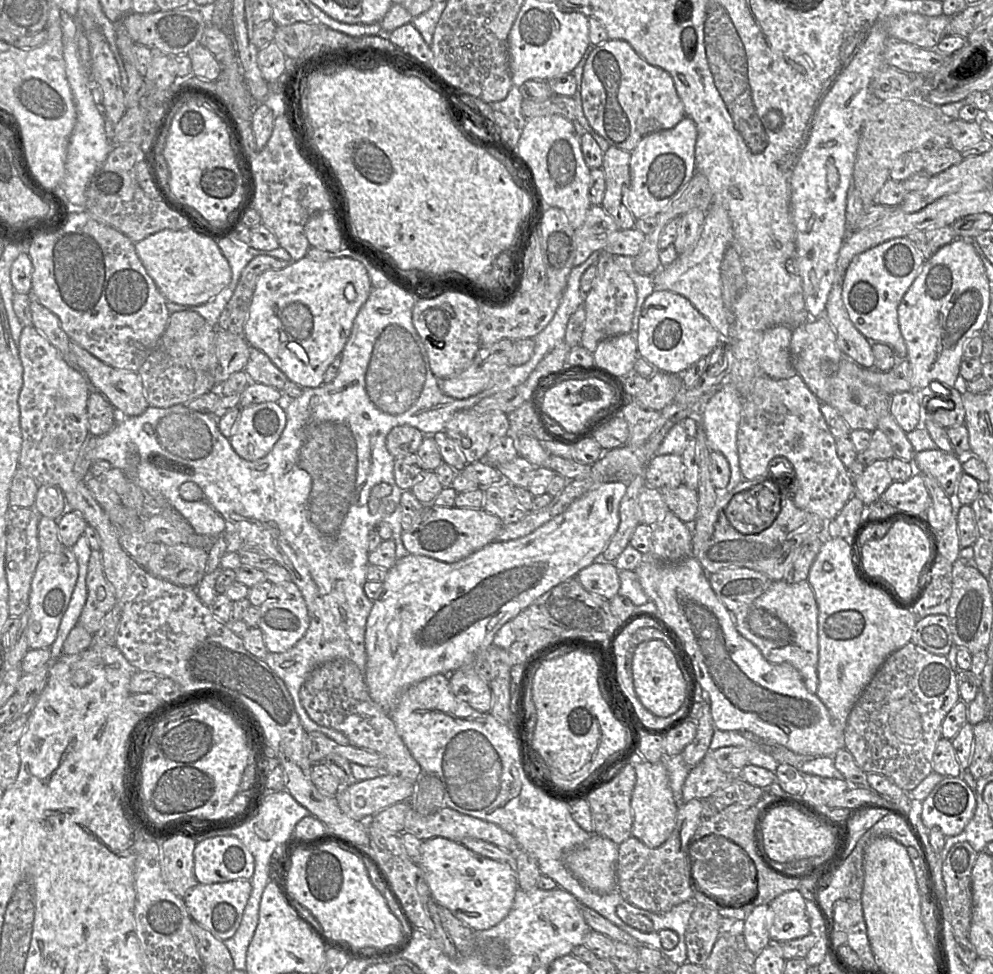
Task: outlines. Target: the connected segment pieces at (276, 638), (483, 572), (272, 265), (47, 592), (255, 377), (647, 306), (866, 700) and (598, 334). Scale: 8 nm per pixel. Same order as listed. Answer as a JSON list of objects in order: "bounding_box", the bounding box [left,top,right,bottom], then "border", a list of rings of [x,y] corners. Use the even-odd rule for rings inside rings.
[{"bounding_box":[258,581,310,653],"border":[[[292,581],[273,585],[266,601],[258,607],[258,628],[270,653],[283,653],[291,649],[306,633],[310,619],[303,595]]]},{"bounding_box":[364,482,627,713],"border":[[[621,482],[604,483],[576,499],[562,514],[530,534],[505,542],[493,541],[459,562],[444,563],[409,554],[387,571],[381,597],[373,601],[366,623],[367,661],[364,681],[372,700],[391,713],[402,693],[436,674],[449,675],[470,664],[489,647],[497,631],[547,591],[601,559],[619,525],[619,506],[627,490]]]},{"bounding_box":[217,255,295,337],"border":[[[266,255],[254,257],[243,269],[234,293],[219,317],[217,328],[244,337],[258,277],[268,270],[284,269],[292,262],[295,261],[283,261]]]},{"bounding_box":[25,547,78,649],"border":[[[64,547],[55,553],[42,554],[29,594],[25,637],[30,649],[48,648],[57,638],[61,620],[68,608],[78,579],[78,562],[71,548]]]},{"bounding_box":[244,347,289,393],"border":[[[256,347],[250,348],[249,360],[244,371],[251,382],[272,386],[282,393],[289,380],[271,359]]]},{"bounding_box":[636,290,722,374],"border":[[[654,290],[643,303],[636,336],[638,355],[659,371],[682,374],[692,364],[706,358],[722,339],[719,331],[680,294]]]},{"bounding_box":[845,642,959,792],"border":[[[910,642],[887,657],[859,696],[847,719],[845,748],[864,772],[884,775],[910,792],[933,772],[932,758],[937,742],[942,739],[942,722],[959,701],[956,672],[947,658]]]},{"bounding_box":[580,251,637,353],"border":[[[601,251],[596,264],[597,275],[591,290],[585,294],[585,327],[580,345],[593,353],[598,344],[613,336],[629,334],[637,303],[636,287],[633,280],[615,262],[614,255]]]}]

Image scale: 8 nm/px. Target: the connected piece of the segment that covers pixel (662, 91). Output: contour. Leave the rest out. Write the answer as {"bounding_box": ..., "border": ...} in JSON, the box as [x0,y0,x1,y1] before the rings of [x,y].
{"bounding_box":[580,39,686,152],"border":[[[610,39],[589,47],[583,68],[580,98],[583,113],[595,132],[604,138],[610,147],[627,152],[632,152],[645,136],[671,129],[686,117],[672,77],[662,68],[649,64],[624,40]]]}

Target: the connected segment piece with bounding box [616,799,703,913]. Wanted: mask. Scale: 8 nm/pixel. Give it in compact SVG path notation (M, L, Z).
M701 799L684 802L678 808L671 835L657 848L649 848L633 836L618 845L617 891L627 902L653 913L665 913L678 904L692 900L693 889L700 891L694 879L689 877L688 847L699 827L702 810Z

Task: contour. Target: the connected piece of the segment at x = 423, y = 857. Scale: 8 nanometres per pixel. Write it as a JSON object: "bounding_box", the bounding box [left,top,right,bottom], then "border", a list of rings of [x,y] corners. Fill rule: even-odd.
{"bounding_box":[419,837,517,931],"border":[[[433,837],[422,843],[419,867],[434,900],[474,931],[495,926],[512,907],[517,878],[505,862],[478,855],[458,842]]]}

